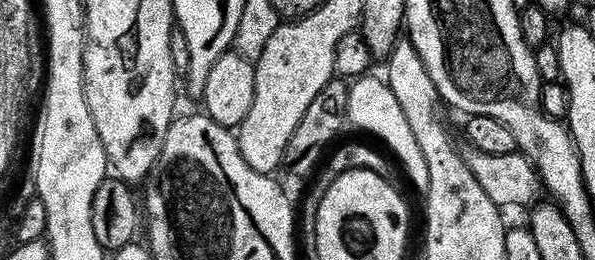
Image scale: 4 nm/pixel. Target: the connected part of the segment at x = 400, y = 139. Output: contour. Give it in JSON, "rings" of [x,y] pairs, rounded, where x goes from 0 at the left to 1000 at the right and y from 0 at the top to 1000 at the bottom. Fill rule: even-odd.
{"rings":[[[617,285],[607,296],[600,296],[588,327],[583,377],[583,458],[592,481],[598,477],[602,488],[629,515],[639,531],[655,573],[652,573],[662,600],[676,623],[691,700],[704,727],[706,738],[713,738],[719,715],[719,635],[718,615],[713,608],[711,581],[706,577],[706,562],[699,550],[697,519],[692,515],[692,492],[686,481],[686,462],[679,450],[679,431],[672,419],[672,400],[666,385],[664,362],[659,354],[655,327],[650,323],[644,296],[629,292],[630,285]]]}

